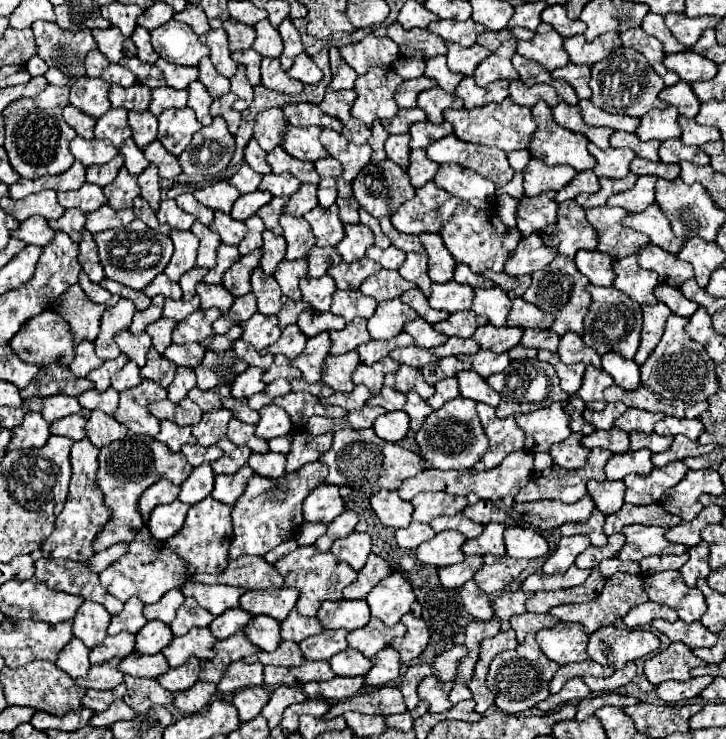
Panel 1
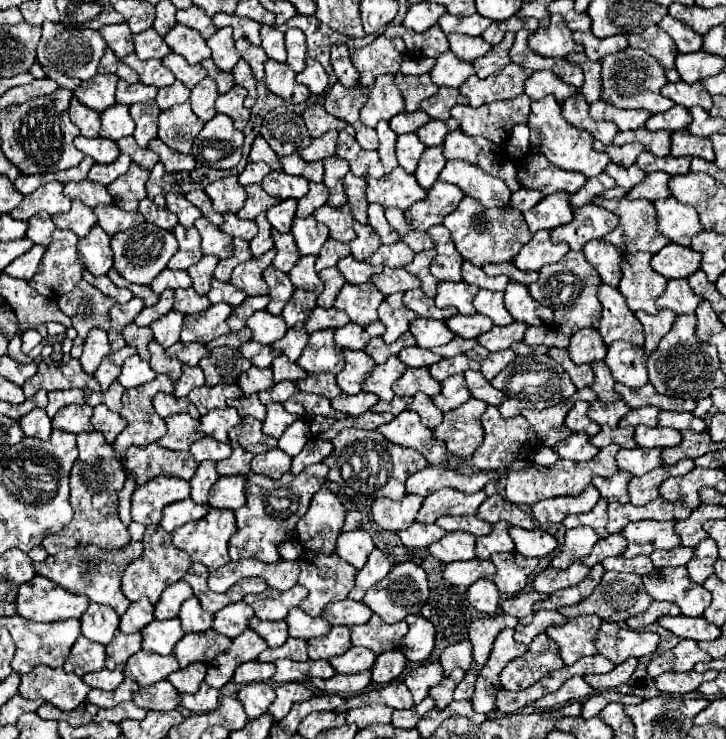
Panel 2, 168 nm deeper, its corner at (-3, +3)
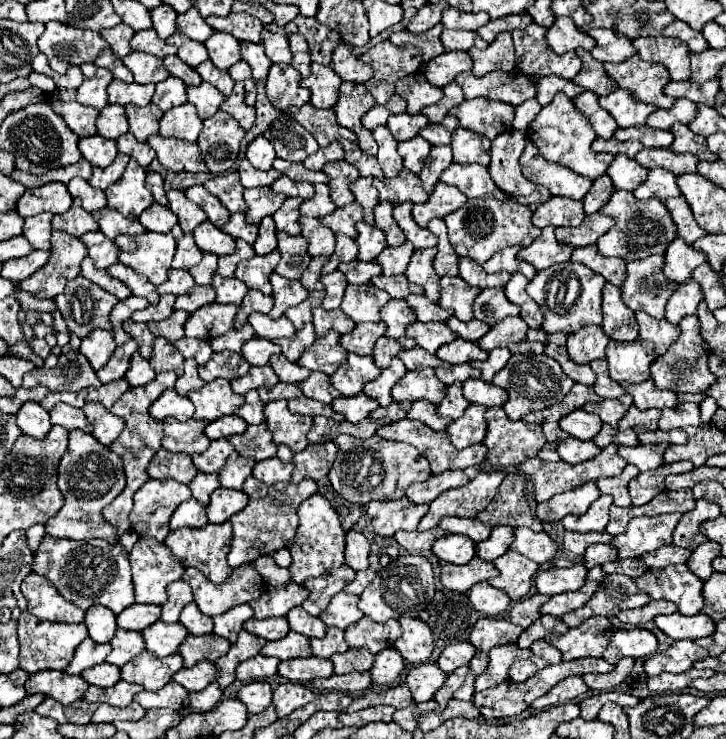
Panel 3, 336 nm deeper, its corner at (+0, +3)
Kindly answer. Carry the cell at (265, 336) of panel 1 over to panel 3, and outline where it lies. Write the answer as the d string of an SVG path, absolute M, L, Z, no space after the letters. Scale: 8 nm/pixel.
M255 312L249 316L249 324L253 326L253 330L259 338L267 338L267 340L277 340L277 338L295 334L295 326L285 316L271 320L267 314Z

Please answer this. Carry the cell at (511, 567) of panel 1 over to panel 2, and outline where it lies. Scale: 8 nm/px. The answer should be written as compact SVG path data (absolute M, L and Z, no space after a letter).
M518 552L494 554L490 560L496 566L496 574L492 574L488 580L492 580L498 590L508 598L524 590L528 576L536 570L540 562L538 558L526 558Z

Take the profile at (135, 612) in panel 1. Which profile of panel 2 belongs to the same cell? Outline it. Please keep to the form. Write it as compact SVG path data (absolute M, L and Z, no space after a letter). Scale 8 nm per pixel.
M140 598L138 602L132 602L130 608L120 616L120 630L124 634L132 634L142 630L152 620L154 620L154 606L150 604L150 600Z

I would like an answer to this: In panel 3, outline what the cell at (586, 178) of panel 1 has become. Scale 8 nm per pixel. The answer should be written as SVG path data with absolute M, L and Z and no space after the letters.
M603 174L597 180L593 180L591 190L583 198L583 210L585 210L585 214L595 214L609 200L611 192L613 192L613 184L611 184L609 176Z

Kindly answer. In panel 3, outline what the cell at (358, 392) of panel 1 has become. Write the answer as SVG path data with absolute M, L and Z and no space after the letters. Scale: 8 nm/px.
M359 394L359 396L351 396L351 398L345 398L345 396L339 396L331 408L339 414L343 414L349 422L359 422L363 418L369 416L371 410L375 410L379 404L375 400L371 400L369 396L365 394Z

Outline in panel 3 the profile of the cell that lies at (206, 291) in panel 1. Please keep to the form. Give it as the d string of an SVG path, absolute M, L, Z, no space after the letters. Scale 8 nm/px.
M219 274L213 276L213 288L217 292L217 302L221 304L241 304L243 296L247 294L247 286L237 278L223 278Z

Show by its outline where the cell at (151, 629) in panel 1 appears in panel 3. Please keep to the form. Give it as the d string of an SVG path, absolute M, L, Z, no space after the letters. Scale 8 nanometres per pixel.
M157 620L155 624L151 624L141 634L143 634L143 640L145 640L145 648L149 652L157 654L159 658L165 658L165 656L171 656L179 650L179 644L187 636L187 628L183 628L181 622L165 624L165 622Z

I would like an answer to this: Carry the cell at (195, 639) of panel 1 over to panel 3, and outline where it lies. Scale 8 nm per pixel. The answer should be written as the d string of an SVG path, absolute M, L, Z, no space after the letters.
M215 634L205 636L187 636L179 646L179 654L183 656L183 666L191 668L201 660L217 660L229 652L229 642Z

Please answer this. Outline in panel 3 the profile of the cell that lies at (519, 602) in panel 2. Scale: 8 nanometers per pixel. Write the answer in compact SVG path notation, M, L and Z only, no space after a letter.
M533 594L533 596L525 596L517 602L511 604L507 616L511 622L519 624L521 628L529 628L541 614L539 614L539 606L545 604L549 600L549 596L543 594Z

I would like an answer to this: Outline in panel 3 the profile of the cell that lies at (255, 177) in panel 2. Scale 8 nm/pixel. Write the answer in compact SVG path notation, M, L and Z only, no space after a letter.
M243 158L239 164L239 176L241 176L241 184L245 188L255 188L255 186L271 186L275 182L275 178L281 176L281 172L277 172L273 168L267 172L257 170L251 166L251 162L247 158Z

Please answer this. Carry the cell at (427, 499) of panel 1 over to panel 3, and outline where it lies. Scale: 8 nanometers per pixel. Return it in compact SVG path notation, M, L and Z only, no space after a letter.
M479 472L467 486L439 494L439 498L429 504L429 512L423 516L417 530L435 528L443 516L477 518L477 514L495 498L503 478L505 472Z

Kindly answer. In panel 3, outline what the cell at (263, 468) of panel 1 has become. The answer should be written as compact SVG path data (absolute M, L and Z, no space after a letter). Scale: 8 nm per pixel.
M267 458L259 460L253 468L253 476L265 484L275 484L275 482L289 482L293 472L291 462L283 462L279 458Z

